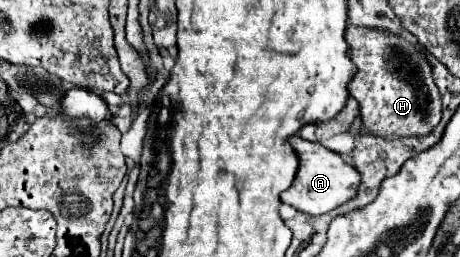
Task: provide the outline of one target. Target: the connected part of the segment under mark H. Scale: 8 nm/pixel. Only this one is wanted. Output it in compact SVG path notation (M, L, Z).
M347 26L345 40L351 48L351 60L357 66L357 74L349 84L349 94L359 102L361 134L373 134L381 138L405 138L427 136L441 120L441 94L431 78L431 64L419 50L415 50L403 38L387 34L387 30L367 30L365 26Z

